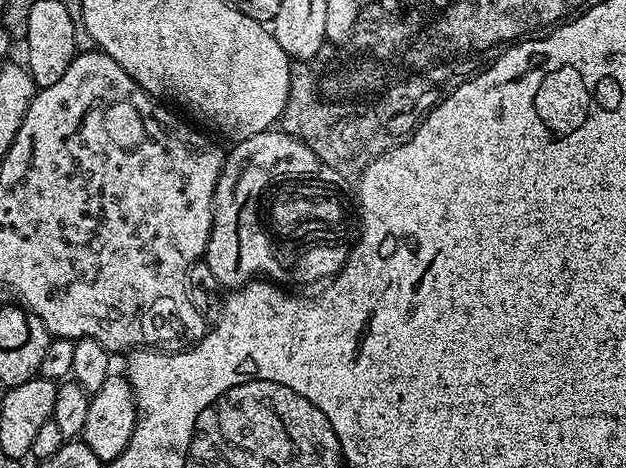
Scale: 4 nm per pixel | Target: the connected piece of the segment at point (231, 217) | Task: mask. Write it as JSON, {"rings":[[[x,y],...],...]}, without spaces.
{"rings":[[[273,127],[264,133],[250,135],[250,139],[237,141],[227,150],[224,158],[224,166],[220,172],[220,178],[214,191],[212,200],[212,230],[208,246],[216,249],[216,245],[224,245],[228,241],[228,253],[236,253],[236,241],[239,240],[238,229],[241,225],[254,227],[255,213],[253,204],[262,186],[274,175],[282,175],[286,171],[296,173],[311,173],[321,171],[322,166],[318,155],[306,147],[297,137],[291,137],[289,133]]]}

